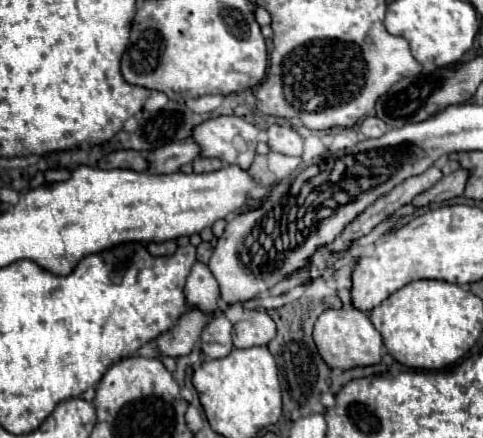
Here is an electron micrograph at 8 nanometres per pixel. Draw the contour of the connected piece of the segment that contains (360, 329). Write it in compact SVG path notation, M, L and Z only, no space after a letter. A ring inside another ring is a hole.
M339 308L339 310L327 310L323 312L313 328L313 340L317 344L319 356L329 368L339 370L351 370L357 366L373 366L381 362L381 334L371 324L369 316L355 310L355 308Z

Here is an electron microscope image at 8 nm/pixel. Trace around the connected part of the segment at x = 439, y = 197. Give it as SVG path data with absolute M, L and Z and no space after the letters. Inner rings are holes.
M457 170L449 176L443 176L437 184L433 184L429 190L417 194L411 204L417 208L429 206L429 204L439 204L445 200L451 200L455 196L463 196L463 188L467 182L467 172L465 170Z

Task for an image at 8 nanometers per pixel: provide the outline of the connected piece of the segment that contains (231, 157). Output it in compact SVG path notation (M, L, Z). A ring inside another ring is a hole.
M217 116L193 130L195 142L203 146L201 156L219 158L225 164L237 164L245 170L253 164L255 146L259 130L237 118L237 116Z

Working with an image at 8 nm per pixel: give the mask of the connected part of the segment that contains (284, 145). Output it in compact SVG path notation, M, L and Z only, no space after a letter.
M269 126L269 146L273 152L287 154L287 156L301 156L303 154L303 138L297 130L287 126Z

